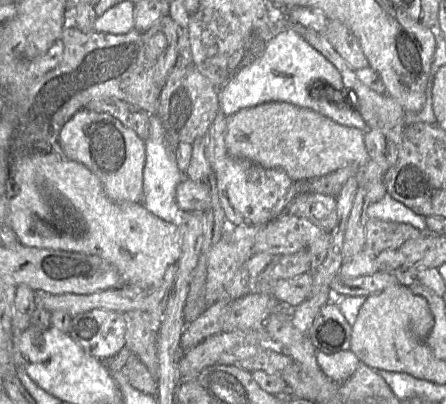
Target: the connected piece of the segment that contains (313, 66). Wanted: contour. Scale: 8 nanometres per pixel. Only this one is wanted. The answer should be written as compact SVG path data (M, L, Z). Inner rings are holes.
M287 28L279 32L262 52L248 66L238 70L218 91L219 111L231 116L241 109L265 102L281 101L298 107L313 110L338 124L355 127L362 131L367 124L361 114L347 104L347 94L343 92L344 83L337 68L320 52L310 45L297 31ZM315 87L325 98L315 99L310 88ZM339 95L342 99L329 98Z

